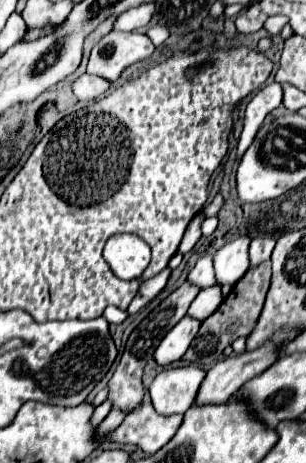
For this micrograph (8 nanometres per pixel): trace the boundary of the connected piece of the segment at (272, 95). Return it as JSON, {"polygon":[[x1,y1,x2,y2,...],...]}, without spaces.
{"polygon":[[279,83,267,85,249,101,249,105,243,113,243,133,241,133,239,147,237,147,237,157,241,157,247,151,257,129,261,127,265,115,269,115,273,109,277,109,281,105,281,101,283,101,283,87]]}

